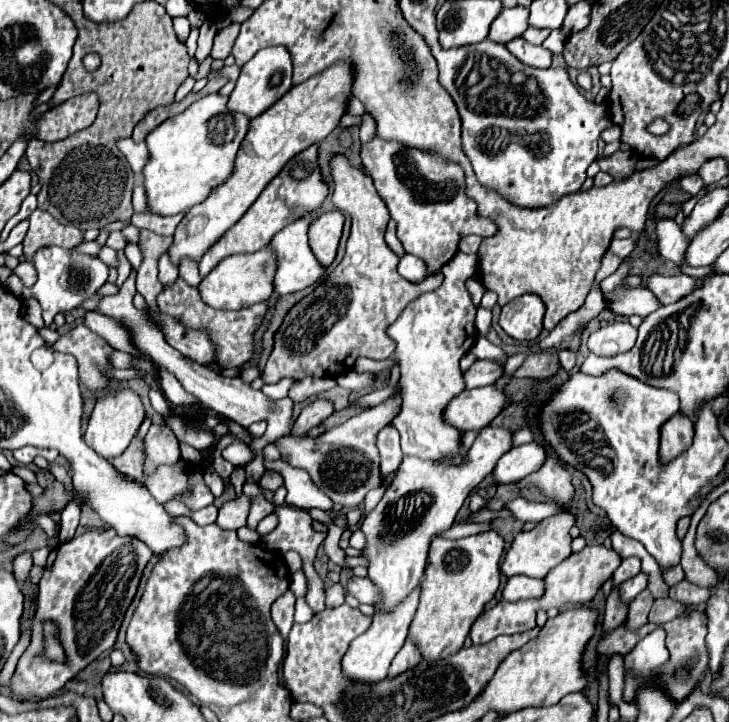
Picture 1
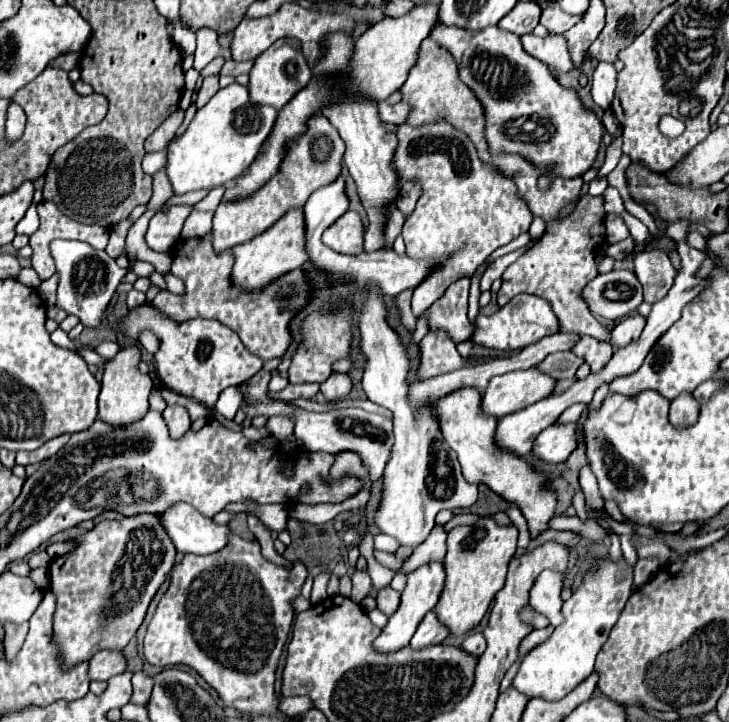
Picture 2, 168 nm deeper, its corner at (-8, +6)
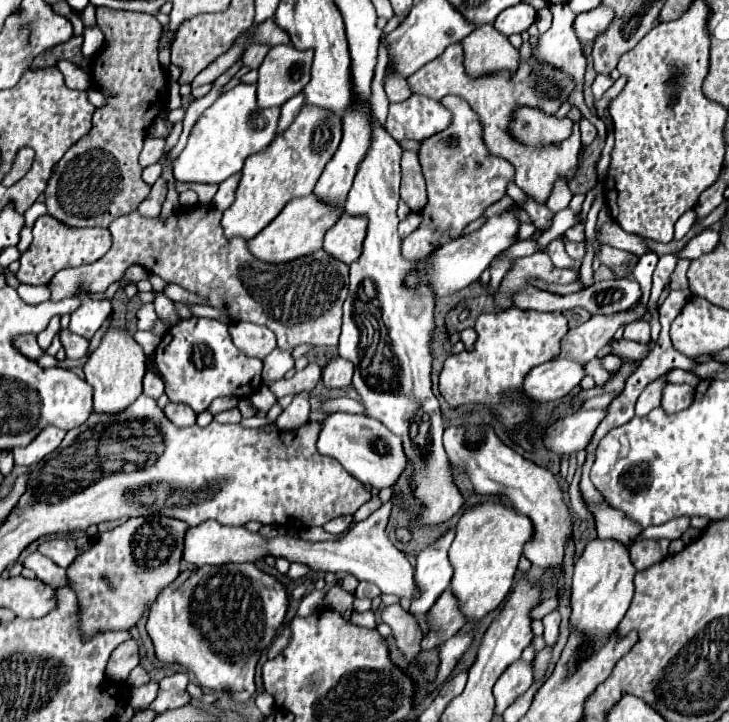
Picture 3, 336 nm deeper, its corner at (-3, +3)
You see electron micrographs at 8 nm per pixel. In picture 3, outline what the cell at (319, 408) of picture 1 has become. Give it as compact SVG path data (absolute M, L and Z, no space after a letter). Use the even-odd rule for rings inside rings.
M335 357L323 371L323 383L329 389L349 387L351 377L353 377L353 365L351 365L351 361L347 361L343 357Z

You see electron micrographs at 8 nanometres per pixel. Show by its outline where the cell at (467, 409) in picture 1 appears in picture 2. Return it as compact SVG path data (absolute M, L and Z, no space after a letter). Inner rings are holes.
M536 368L494 376L482 394L480 410L488 416L502 418L546 398L554 390L554 384L556 380Z

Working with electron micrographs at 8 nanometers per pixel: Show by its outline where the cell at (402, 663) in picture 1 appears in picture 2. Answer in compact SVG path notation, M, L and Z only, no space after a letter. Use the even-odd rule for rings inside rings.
M428 612L424 616L424 620L420 622L416 634L410 640L410 648L412 650L420 650L420 648L428 648L432 644L442 644L442 640L448 636L448 630L436 620L434 612Z

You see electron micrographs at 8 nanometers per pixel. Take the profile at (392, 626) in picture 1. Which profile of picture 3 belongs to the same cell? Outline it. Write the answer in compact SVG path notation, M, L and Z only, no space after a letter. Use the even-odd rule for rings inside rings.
M455 527L419 553L415 579L423 593L419 599L413 599L411 613L427 613L437 601L437 597L449 587L453 577L453 567L449 563L447 551L453 537L455 537Z

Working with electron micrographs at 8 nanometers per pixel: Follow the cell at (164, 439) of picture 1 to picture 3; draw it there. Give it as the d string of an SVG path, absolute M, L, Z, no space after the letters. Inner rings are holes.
M167 403L167 407L163 411L179 427L189 427L189 425L195 423L195 413L185 403Z

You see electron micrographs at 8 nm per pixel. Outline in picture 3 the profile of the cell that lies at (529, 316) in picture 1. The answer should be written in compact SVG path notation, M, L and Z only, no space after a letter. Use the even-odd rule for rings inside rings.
M513 307L499 313L479 315L475 331L479 335L475 349L471 353L463 351L459 355L447 357L447 361L443 363L439 375L439 393L453 409L469 403L479 403L487 407L493 417L503 425L507 437L523 451L531 451L531 401L529 397L525 397L523 379L533 367L545 361L553 361L559 355L559 343L569 331L567 319L561 311L539 313Z

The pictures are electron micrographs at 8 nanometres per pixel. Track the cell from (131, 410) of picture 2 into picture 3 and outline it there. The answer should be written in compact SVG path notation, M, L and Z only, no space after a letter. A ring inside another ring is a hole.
M109 327L99 347L89 355L83 373L85 381L93 387L93 411L95 413L117 413L119 409L125 409L141 395L141 381L147 369L147 357L143 353L143 347L133 339L133 335L127 329Z

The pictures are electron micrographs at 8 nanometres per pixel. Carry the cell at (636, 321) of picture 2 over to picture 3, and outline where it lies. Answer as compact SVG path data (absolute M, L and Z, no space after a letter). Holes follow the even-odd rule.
M643 319L643 321L635 321L635 323L627 325L625 327L625 339L637 341L637 343L649 343L651 341L651 327L649 327L649 323Z

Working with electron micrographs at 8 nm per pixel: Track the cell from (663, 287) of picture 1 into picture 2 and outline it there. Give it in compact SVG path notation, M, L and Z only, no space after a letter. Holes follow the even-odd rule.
M658 248L644 250L634 258L634 274L644 286L644 300L648 304L664 298L676 278L676 270L668 254Z

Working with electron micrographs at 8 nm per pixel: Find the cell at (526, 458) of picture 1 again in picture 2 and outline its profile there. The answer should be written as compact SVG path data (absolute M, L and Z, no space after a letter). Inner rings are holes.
M574 424L564 426L548 426L538 438L534 440L530 456L548 464L564 462L570 452L576 448L576 434Z

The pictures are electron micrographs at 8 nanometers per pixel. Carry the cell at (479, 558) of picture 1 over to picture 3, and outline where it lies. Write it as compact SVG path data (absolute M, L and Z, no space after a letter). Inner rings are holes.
M481 501L461 515L457 523L457 535L449 549L449 559L455 569L451 589L459 599L461 611L479 621L505 599L511 589L517 563L523 555L525 543L533 539L533 523L529 517L515 511L501 501Z

